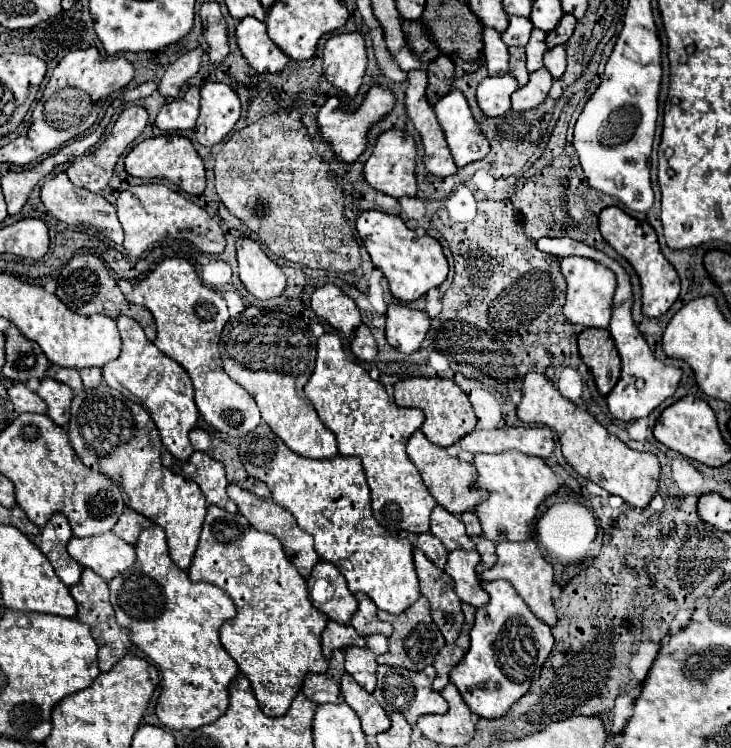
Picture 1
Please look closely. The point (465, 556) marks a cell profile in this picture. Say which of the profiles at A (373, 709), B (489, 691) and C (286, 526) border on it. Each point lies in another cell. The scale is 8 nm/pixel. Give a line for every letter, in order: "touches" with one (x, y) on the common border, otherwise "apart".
A: apart
B: touches (484, 591)
C: apart

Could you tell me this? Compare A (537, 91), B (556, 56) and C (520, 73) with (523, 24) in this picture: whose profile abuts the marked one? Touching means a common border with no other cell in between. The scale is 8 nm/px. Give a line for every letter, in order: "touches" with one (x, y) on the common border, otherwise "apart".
A: apart
B: apart
C: touches (516, 46)

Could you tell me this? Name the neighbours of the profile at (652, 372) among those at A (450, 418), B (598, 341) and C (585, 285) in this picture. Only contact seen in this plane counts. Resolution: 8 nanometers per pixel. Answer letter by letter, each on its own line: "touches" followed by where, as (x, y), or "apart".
A: apart
B: touches (620, 360)
C: touches (606, 267)

